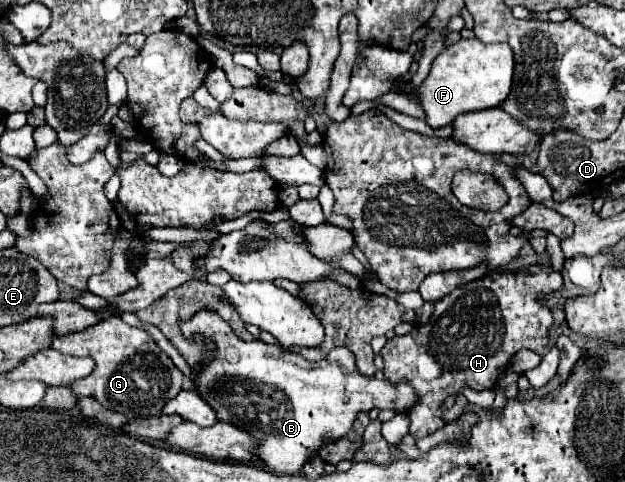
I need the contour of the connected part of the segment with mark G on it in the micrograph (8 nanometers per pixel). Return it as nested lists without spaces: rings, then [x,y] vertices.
[[[119,316],[103,318],[97,326],[91,326],[83,332],[59,336],[51,344],[51,348],[69,356],[91,356],[95,360],[95,370],[91,372],[91,376],[73,382],[73,392],[77,396],[95,398],[107,408],[113,408],[121,414],[129,414],[129,418],[163,414],[165,402],[175,398],[183,390],[183,372],[173,364],[169,356],[161,352],[153,336],[141,328],[127,326]]]

